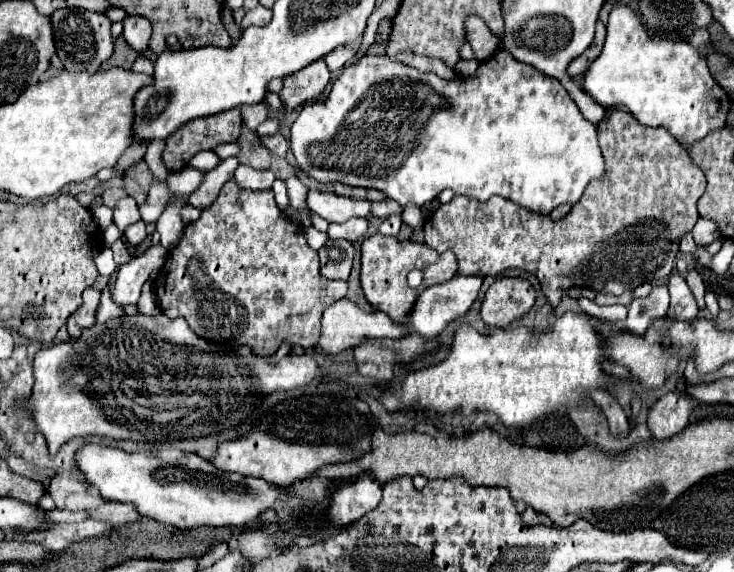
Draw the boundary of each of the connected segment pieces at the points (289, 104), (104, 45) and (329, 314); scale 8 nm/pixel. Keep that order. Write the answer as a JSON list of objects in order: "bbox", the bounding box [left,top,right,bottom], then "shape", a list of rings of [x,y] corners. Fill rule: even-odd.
[{"bbox":[279,60,331,112],"shape":[[[325,60],[313,62],[313,66],[307,66],[305,70],[291,74],[289,78],[283,78],[283,88],[279,92],[279,98],[283,102],[281,110],[293,112],[301,104],[317,98],[329,84],[329,80],[331,80],[331,72]]]},{"bbox":[51,8,115,74],"shape":[[[59,8],[51,14],[51,22],[53,22],[57,56],[61,58],[67,70],[85,70],[93,74],[113,54],[115,44],[111,36],[111,20],[107,16],[87,12],[81,8]]]},{"bbox":[319,298,403,354],"shape":[[[343,298],[331,304],[323,312],[323,326],[321,326],[321,338],[319,338],[319,348],[327,354],[339,354],[347,348],[357,348],[361,342],[375,340],[375,338],[403,338],[401,328],[393,324],[393,320],[385,312],[371,312],[365,314],[355,302]]]}]

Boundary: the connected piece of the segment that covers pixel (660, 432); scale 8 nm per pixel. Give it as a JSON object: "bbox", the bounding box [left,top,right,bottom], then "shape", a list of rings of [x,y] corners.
{"bbox":[647,392,693,440],"shape":[[[679,392],[665,394],[649,408],[647,426],[657,440],[667,440],[673,434],[679,434],[689,424],[691,410],[693,410],[691,398]]]}

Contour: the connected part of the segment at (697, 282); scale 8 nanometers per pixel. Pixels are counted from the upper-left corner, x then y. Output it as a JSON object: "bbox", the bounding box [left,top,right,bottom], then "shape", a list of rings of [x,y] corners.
{"bbox":[687,270,705,310],"shape":[[[695,270],[689,272],[687,274],[687,284],[689,284],[689,288],[691,288],[693,296],[695,296],[695,302],[697,302],[699,310],[703,310],[705,308],[705,300],[703,300],[703,296],[705,296],[705,284],[703,284],[699,272],[695,272]]]}

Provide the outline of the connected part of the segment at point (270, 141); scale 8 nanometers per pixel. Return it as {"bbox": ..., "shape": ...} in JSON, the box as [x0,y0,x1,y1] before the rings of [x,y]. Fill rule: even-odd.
{"bbox":[257,134,287,158],"shape":[[[277,134],[277,136],[259,136],[257,138],[257,144],[263,146],[263,148],[269,148],[273,154],[285,158],[285,152],[287,152],[287,140]]]}

